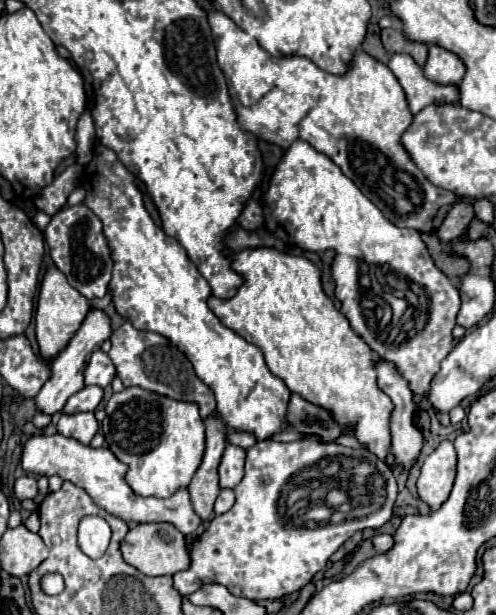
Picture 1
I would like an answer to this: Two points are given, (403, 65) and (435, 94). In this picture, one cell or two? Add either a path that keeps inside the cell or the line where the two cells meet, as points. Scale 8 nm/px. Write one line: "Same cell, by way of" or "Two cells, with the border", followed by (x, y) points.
Same cell, by way of (419, 77)

